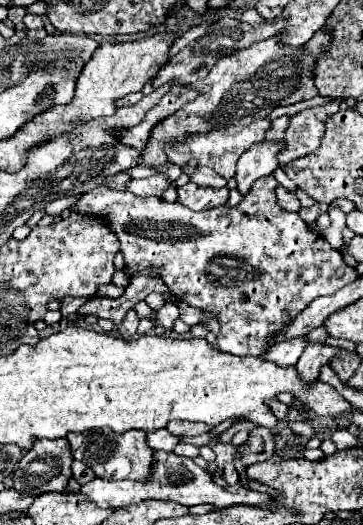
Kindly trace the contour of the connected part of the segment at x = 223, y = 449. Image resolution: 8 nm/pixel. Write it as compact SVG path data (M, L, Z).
M216 443L212 449L214 449L214 453L216 453L216 461L208 463L210 473L214 473L216 467L224 467L226 461L232 461L232 459L234 459L234 453L236 453L236 447L230 445L230 443Z

